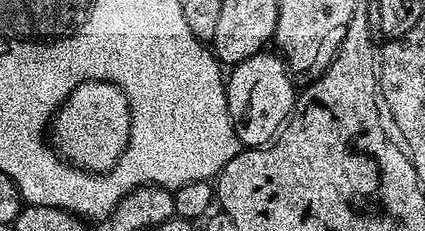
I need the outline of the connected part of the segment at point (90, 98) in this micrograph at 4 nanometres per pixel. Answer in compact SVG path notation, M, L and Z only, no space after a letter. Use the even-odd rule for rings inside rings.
M84 78L54 104L44 126L40 128L40 150L50 152L58 164L86 174L90 178L114 178L116 168L132 148L134 106L126 86L114 78Z

